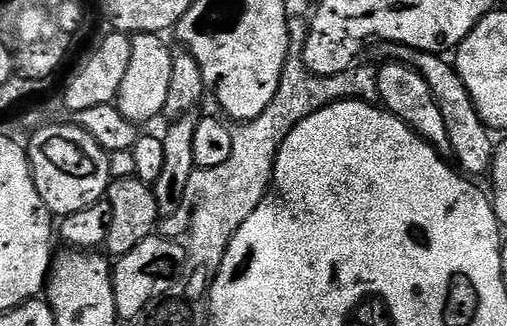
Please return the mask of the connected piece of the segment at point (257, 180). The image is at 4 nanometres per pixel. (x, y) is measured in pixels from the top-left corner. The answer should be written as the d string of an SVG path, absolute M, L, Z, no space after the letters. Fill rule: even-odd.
M290 22L290 57L286 61L285 68L281 74L279 89L275 93L271 105L267 105L267 109L263 109L263 113L259 117L233 127L231 157L227 157L227 161L223 161L223 165L215 165L215 169L196 169L191 173L188 188L191 194L188 196L187 203L189 207L190 205L193 206L193 220L189 223L190 243L187 243L187 263L189 266L187 276L189 275L189 280L185 283L185 295L189 299L204 300L206 298L207 288L210 286L217 270L221 268L221 262L225 256L226 249L229 247L229 242L235 237L235 233L239 233L243 221L247 221L247 217L251 217L251 213L255 213L255 209L261 204L266 191L269 190L269 183L273 180L273 166L277 160L277 154L283 145L283 141L291 133L291 129L295 129L295 125L299 125L299 121L311 117L311 113L315 113L324 107L329 107L332 103L339 103L342 99L359 99L372 104L378 102L378 68L376 66L361 67L362 65L357 65L348 71L338 71L332 75L311 73L307 69L304 58L301 56L305 50L306 34L307 27L304 22Z

